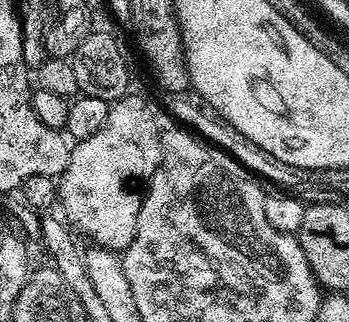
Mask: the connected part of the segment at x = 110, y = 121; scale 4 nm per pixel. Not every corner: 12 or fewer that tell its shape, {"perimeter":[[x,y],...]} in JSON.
{"perimeter":[[149,103],[112,104],[72,144],[59,176],[63,219],[124,252],[161,160]]}

